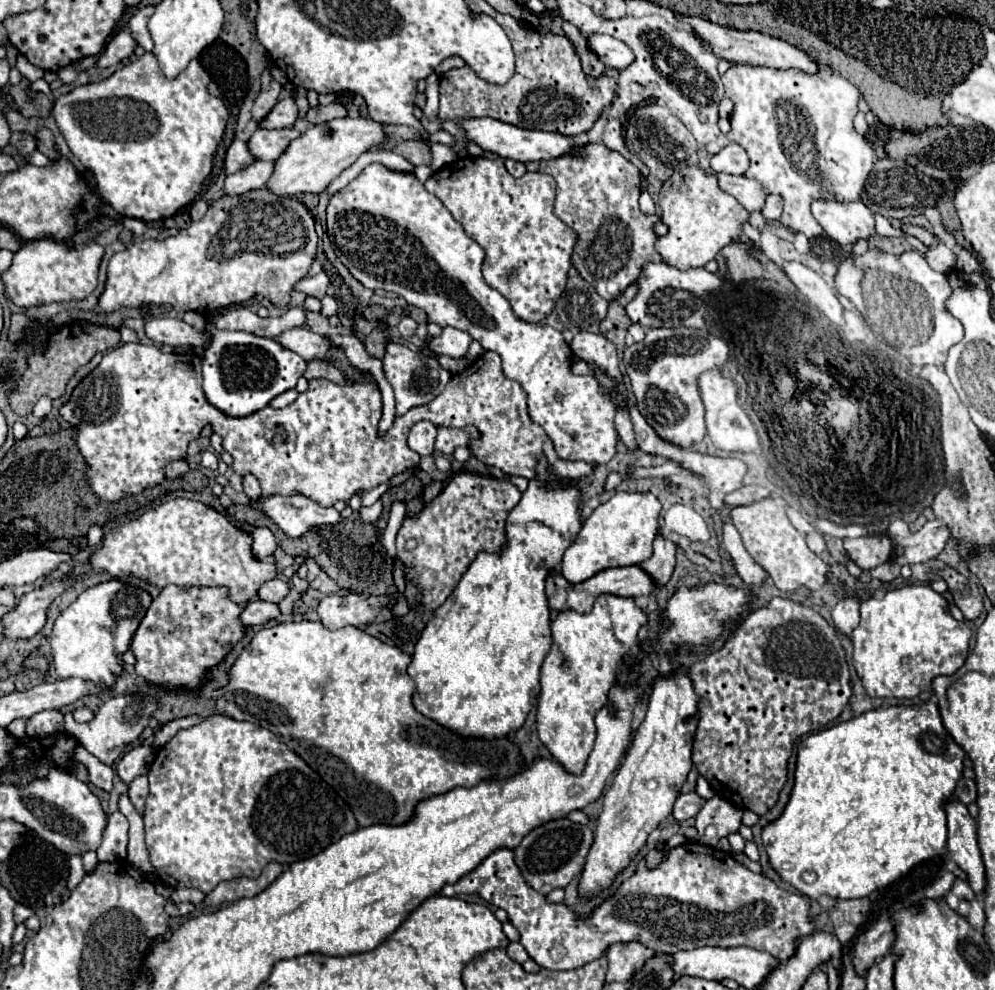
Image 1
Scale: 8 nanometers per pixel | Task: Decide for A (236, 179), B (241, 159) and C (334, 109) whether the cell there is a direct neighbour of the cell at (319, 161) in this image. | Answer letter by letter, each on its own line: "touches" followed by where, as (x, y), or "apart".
A: touches (271, 174)
B: apart
C: touches (330, 120)

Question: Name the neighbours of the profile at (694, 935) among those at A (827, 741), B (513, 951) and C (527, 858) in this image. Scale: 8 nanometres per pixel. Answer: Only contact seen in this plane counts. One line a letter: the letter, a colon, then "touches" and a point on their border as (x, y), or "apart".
A: touches (805, 896)
B: touches (524, 949)
C: touches (525, 877)

